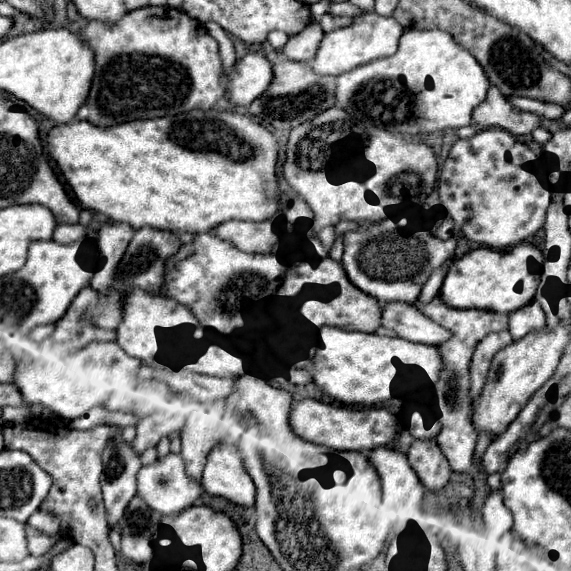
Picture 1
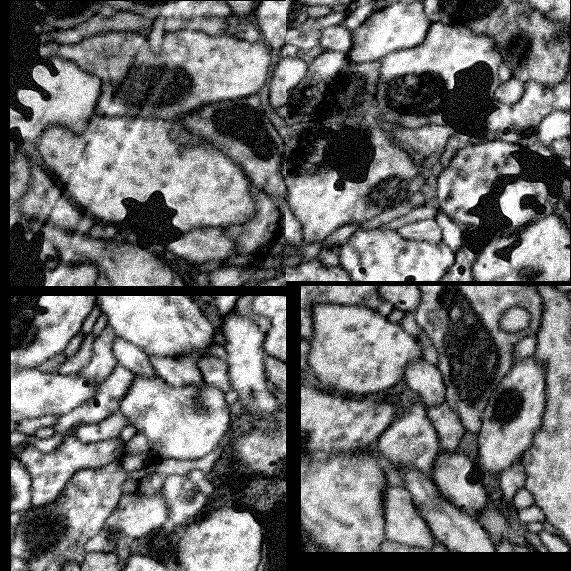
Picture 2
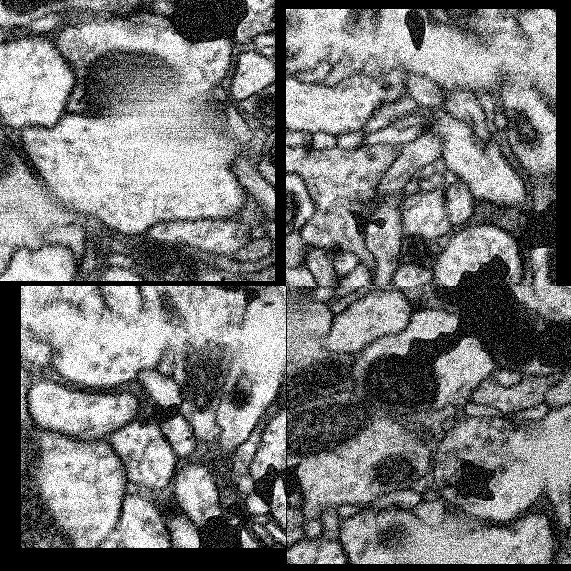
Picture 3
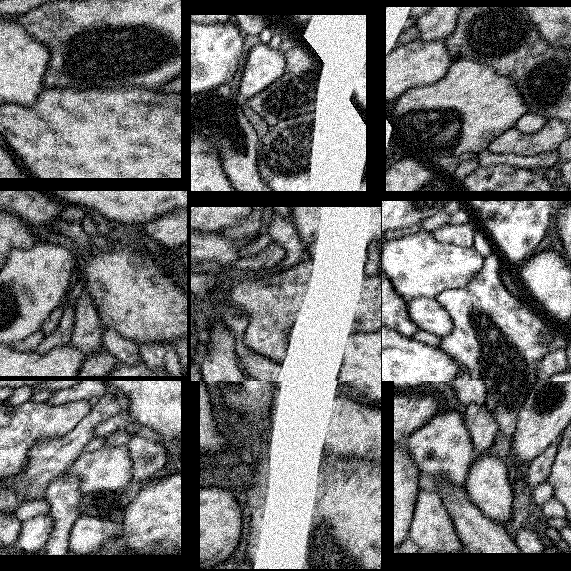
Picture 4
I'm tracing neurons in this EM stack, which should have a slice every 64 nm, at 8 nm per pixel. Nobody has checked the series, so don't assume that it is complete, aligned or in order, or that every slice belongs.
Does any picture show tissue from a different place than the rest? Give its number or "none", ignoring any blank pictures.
none

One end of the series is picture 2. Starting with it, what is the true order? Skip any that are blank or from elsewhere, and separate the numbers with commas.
2, 4, 3, 1

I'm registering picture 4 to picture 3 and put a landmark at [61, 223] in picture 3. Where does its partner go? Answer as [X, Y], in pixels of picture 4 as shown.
[55, 212]

